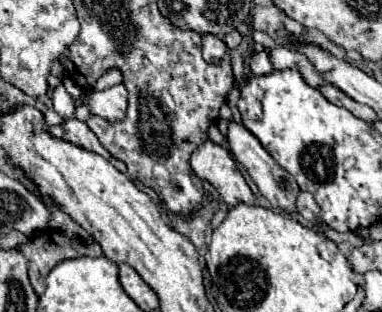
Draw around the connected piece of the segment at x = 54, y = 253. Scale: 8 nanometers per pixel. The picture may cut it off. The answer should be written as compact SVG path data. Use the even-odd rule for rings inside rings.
M55 230L31 238L29 242L17 246L17 250L29 260L29 280L37 296L45 292L45 276L59 262L79 256L103 256L103 250L97 242L81 244L79 240L65 238L65 234L57 234Z

